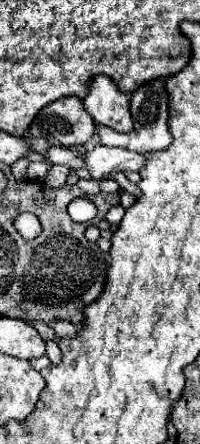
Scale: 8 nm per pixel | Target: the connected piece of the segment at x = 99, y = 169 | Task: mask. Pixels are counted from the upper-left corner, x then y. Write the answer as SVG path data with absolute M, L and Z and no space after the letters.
M100 145L94 151L86 153L84 159L92 177L96 181L102 181L108 173L114 173L114 171L140 171L146 165L148 157L144 153Z

